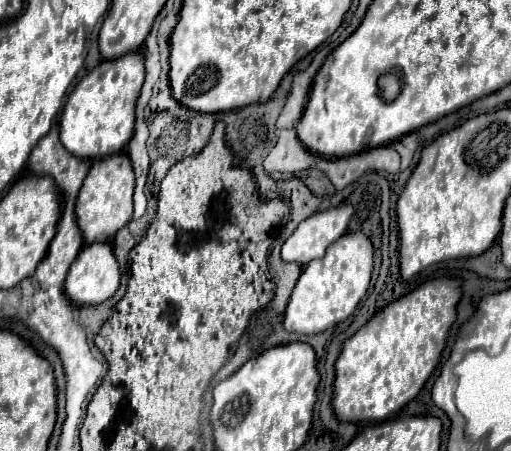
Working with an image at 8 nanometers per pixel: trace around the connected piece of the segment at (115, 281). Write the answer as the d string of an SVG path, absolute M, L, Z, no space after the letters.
M93 243L81 249L77 259L73 261L67 279L65 279L65 295L73 305L99 305L115 295L119 289L119 265L113 255L109 243Z

